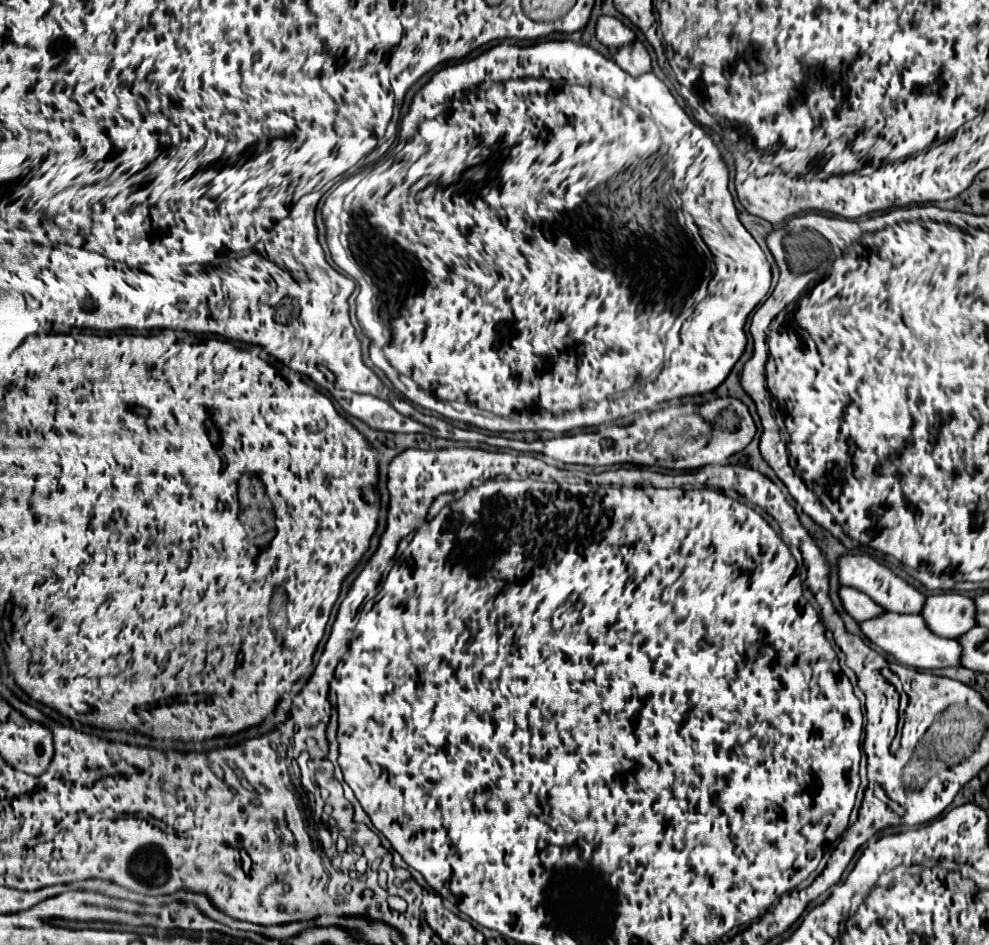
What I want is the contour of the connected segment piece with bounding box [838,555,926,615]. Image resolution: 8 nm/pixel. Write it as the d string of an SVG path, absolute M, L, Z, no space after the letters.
M846 555L838 561L838 575L840 575L840 583L846 587L854 587L862 593L866 593L868 597L872 597L878 605L882 605L888 611L894 613L912 613L912 615L920 615L926 603L926 595L920 593L916 587L912 587L910 583L906 583L904 579L900 579L898 575L894 575L886 565L874 561L868 555Z

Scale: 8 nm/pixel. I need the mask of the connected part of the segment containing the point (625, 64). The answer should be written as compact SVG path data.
M636 41L636 43L632 43L632 45L624 47L624 49L618 49L614 53L614 61L626 73L630 73L632 77L640 77L640 75L652 71L652 59L650 59L646 47L640 41Z

